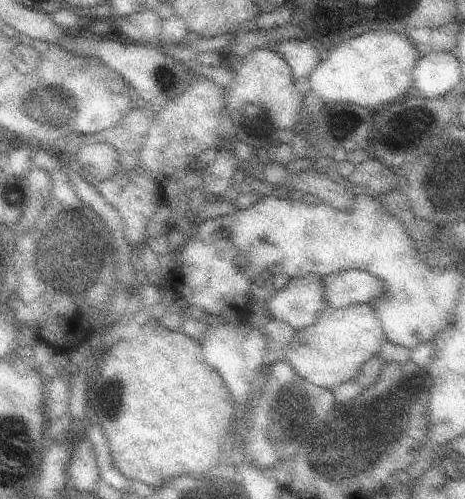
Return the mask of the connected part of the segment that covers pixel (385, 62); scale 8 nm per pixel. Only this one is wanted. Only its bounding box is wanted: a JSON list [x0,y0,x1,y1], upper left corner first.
[307,32,419,110]

